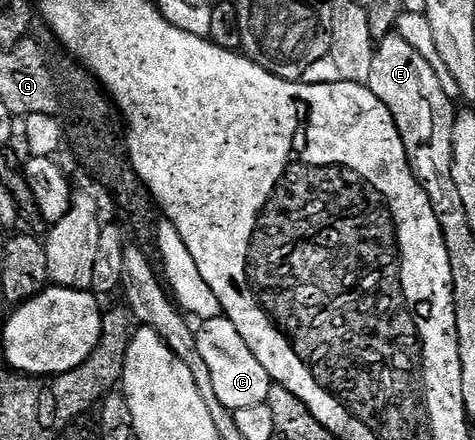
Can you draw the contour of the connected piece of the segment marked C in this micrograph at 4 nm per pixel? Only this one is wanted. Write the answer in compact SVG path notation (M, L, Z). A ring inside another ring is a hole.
M221 315L205 321L202 331L196 334L196 350L210 371L216 398L227 409L258 407L267 402L274 384L272 376L262 363L258 363L258 359L254 359L254 351L250 351L242 335L238 335L238 327L234 327L229 317Z

